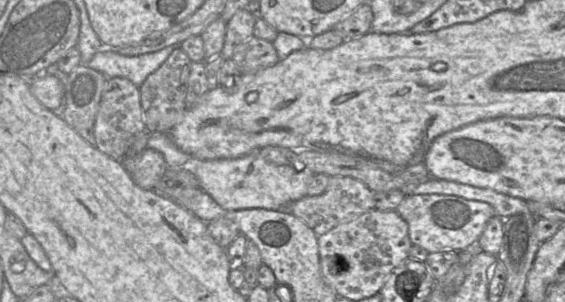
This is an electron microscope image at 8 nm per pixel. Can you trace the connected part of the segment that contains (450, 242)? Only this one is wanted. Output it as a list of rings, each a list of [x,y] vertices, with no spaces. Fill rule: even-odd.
[[[406,195],[395,210],[408,224],[409,238],[412,245],[420,246],[428,253],[441,251],[461,252],[474,249],[488,221],[495,216],[493,208],[480,201],[466,200],[453,195]]]

